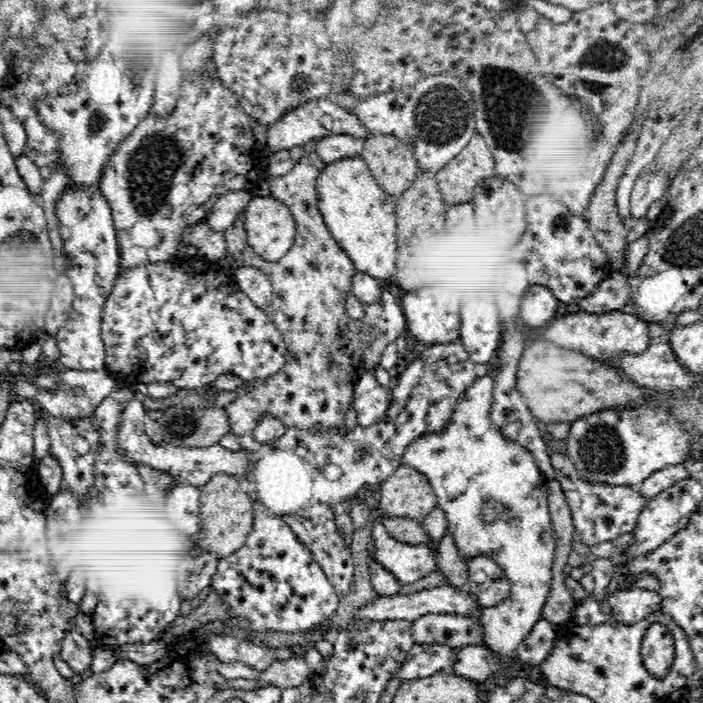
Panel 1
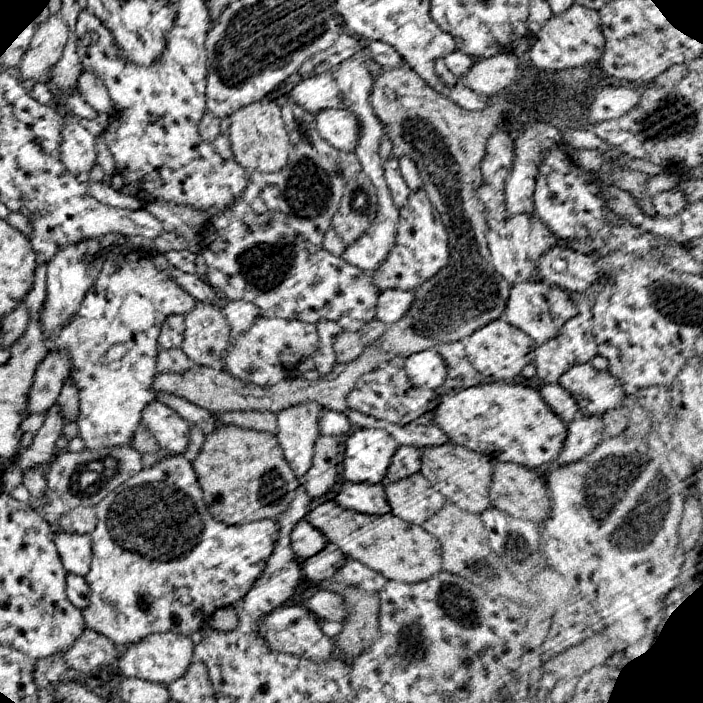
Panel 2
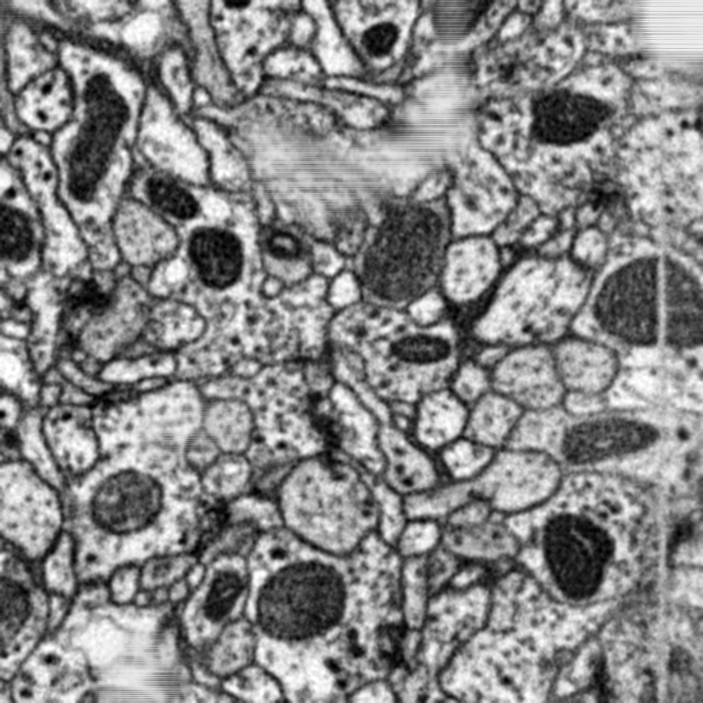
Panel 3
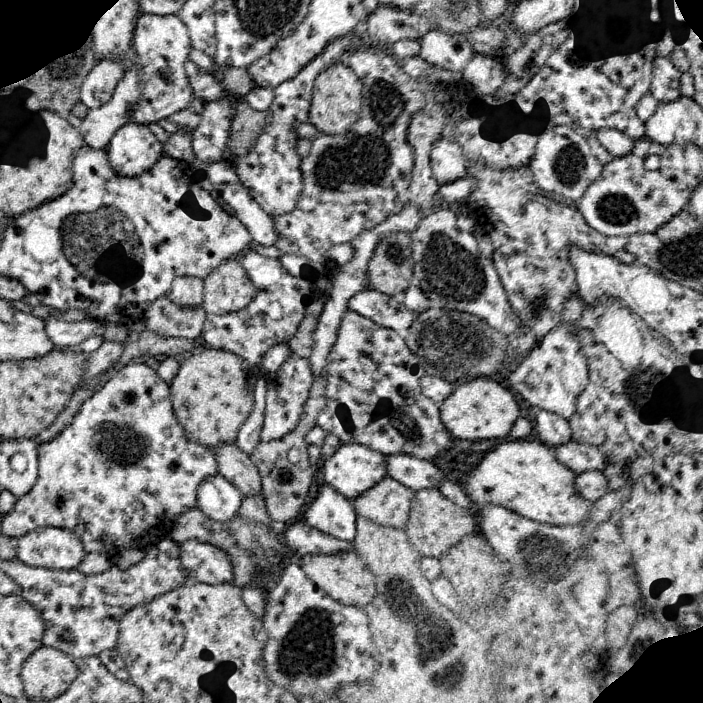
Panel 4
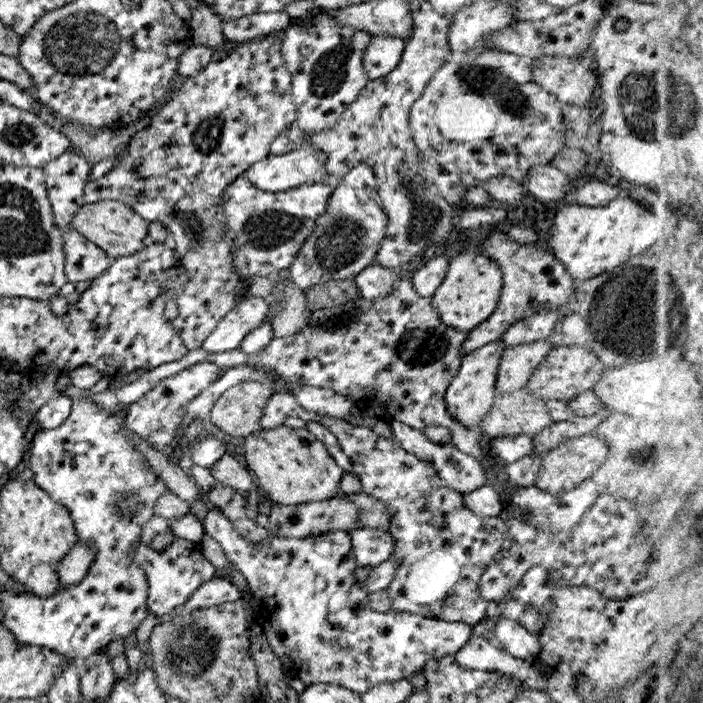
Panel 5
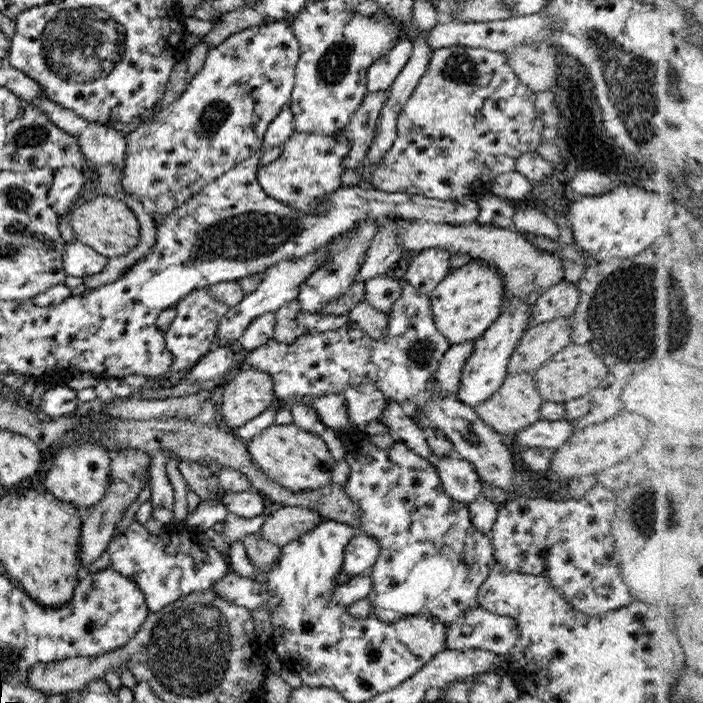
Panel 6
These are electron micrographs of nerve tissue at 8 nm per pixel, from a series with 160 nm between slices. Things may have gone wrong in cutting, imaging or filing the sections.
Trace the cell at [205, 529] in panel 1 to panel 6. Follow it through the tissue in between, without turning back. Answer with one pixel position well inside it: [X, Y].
[106, 224]

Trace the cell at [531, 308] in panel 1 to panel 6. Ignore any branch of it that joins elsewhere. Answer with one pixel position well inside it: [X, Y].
[361, 553]

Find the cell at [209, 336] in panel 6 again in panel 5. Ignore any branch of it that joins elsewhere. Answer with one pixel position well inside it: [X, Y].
[174, 172]

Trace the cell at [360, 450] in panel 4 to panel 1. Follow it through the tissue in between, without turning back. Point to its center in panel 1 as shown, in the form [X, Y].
[433, 315]

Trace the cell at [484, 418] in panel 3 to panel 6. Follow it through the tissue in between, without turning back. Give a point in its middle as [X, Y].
[540, 342]

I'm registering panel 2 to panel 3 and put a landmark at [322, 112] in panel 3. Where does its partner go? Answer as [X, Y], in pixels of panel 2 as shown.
[473, 143]

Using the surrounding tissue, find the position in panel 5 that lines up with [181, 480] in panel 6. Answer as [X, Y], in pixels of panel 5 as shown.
[181, 480]

